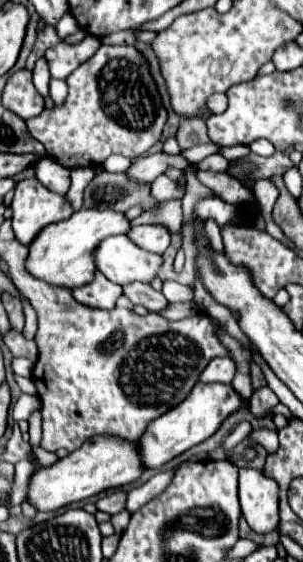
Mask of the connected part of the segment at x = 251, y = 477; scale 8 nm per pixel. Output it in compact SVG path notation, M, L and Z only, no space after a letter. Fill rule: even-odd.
M252 466L240 468L240 506L250 528L272 532L278 526L278 482Z

